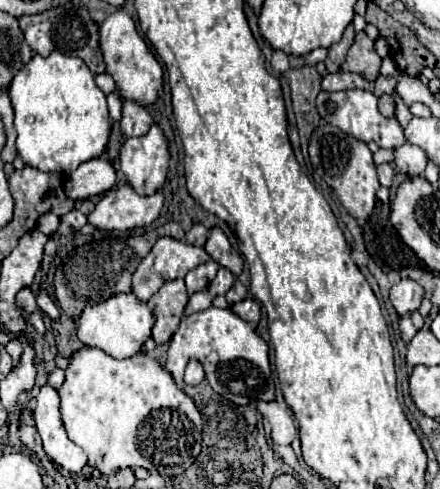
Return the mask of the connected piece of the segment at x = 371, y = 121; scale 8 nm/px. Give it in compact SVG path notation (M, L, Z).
M351 89L351 91L337 91L337 93L321 91L317 95L317 111L327 123L339 127L343 133L349 133L359 141L365 141L365 143L375 141L379 147L389 147L389 149L401 147L405 143L403 127L399 125L397 119L385 119L379 113L377 97L371 91L365 91L365 89Z

